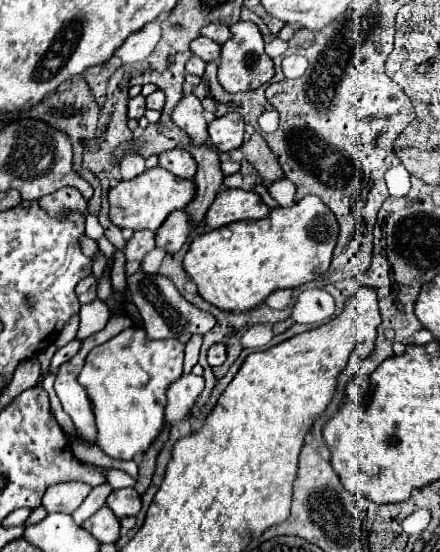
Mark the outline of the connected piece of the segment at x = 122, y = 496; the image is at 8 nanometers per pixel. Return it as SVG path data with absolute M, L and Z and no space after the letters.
M118 489L118 491L112 491L106 505L118 517L126 517L126 515L138 515L142 501L140 501L140 495L134 489Z

